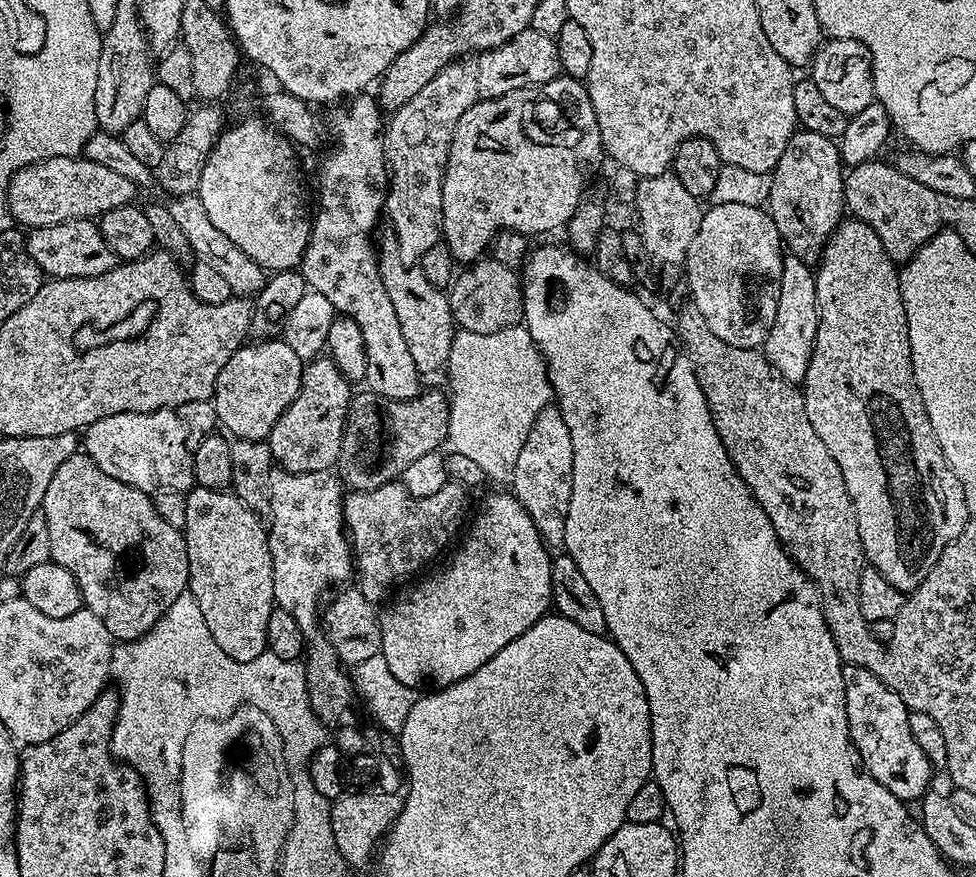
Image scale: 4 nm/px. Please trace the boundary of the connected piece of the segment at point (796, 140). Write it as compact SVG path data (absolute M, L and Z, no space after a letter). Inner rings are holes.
M797 130L790 138L790 142L786 142L786 150L782 150L782 158L778 158L778 166L770 175L772 185L766 211L778 230L783 247L791 255L802 258L802 262L813 266L819 265L824 248L828 245L828 239L835 234L840 221L846 216L844 207L846 168L841 163L839 143L822 134Z

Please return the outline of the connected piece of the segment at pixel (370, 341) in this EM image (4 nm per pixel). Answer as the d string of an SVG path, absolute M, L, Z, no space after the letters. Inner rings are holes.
M368 94L351 97L344 106L344 112L336 116L336 152L326 153L320 164L320 209L317 212L315 209L311 217L310 238L298 271L304 275L311 291L326 294L339 315L354 318L354 322L362 326L362 338L366 341L366 384L384 400L413 400L422 391L422 373L414 366L410 350L406 350L406 337L402 335L402 326L398 326L398 314L394 314L390 294L386 294L386 286L382 286L378 248L374 240L372 244L372 231L382 220L386 208L386 185L390 180L384 158L386 116L379 103Z

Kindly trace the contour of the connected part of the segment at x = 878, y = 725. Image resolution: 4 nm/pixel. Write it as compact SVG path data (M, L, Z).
M845 667L844 685L848 733L864 770L900 800L919 801L929 791L934 769L918 742L914 742L914 734L910 734L909 711L902 698L865 668Z

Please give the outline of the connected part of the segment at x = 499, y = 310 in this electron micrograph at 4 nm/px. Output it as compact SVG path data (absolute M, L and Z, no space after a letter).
M481 258L471 266L465 267L452 281L446 292L452 316L456 319L457 329L474 334L494 334L498 330L515 328L524 319L524 285L519 271L491 258Z

